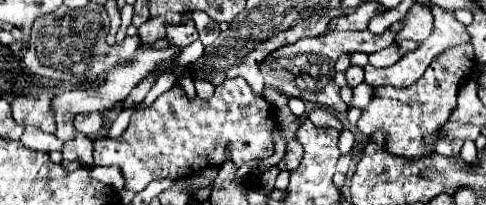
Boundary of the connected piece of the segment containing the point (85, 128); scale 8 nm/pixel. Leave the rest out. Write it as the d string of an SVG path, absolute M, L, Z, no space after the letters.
M87 113L87 115L75 115L75 121L73 121L75 129L77 129L79 133L87 135L87 137L95 135L95 133L99 131L101 123L103 123L103 115L101 115L101 113Z

